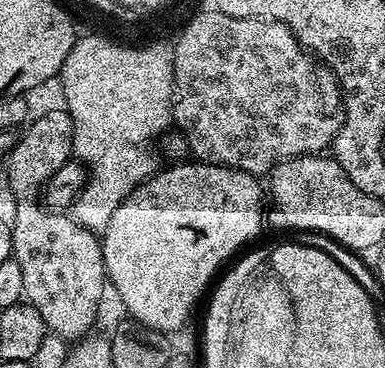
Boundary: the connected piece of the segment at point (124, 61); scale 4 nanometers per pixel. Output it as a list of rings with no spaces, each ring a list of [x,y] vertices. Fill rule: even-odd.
[[[157,39],[152,48],[145,50],[145,52],[128,52],[126,49],[114,48],[114,45],[105,44],[105,41],[97,41],[97,40],[80,40],[76,44],[76,48],[72,49],[67,56],[65,56],[65,62],[59,66],[59,78],[61,77],[61,93],[65,96],[65,102],[63,102],[64,108],[71,115],[71,119],[73,120],[73,157],[76,160],[80,161],[82,165],[85,166],[87,170],[87,176],[85,179],[85,188],[82,189],[81,194],[77,196],[77,201],[72,207],[71,216],[73,220],[77,221],[84,229],[90,229],[91,232],[95,234],[100,234],[107,227],[107,223],[111,223],[111,215],[115,215],[115,211],[119,207],[119,203],[123,203],[130,195],[135,192],[139,186],[142,185],[143,182],[149,180],[150,177],[153,176],[154,173],[157,172],[159,168],[159,162],[157,162],[157,153],[153,150],[153,140],[156,139],[157,136],[160,135],[161,132],[164,131],[165,128],[170,128],[171,122],[173,120],[173,45],[167,43],[164,45],[164,40]]]

